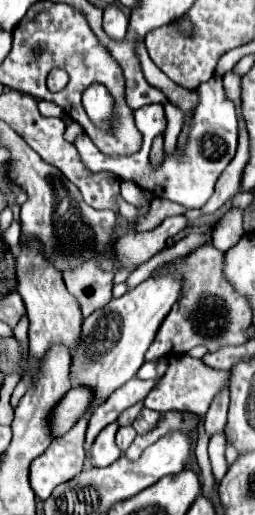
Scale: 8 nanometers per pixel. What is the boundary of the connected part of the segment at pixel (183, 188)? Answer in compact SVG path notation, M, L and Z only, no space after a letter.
M214 75L210 81L198 87L200 103L194 113L194 125L190 129L186 153L180 155L178 151L170 157L164 159L162 165L150 165L148 153L152 147L152 141L156 135L164 133L166 129L166 117L164 117L164 107L162 105L144 105L134 111L134 125L142 133L142 147L138 153L124 156L108 156L102 154L98 147L93 147L92 141L86 133L79 135L74 141L74 145L88 169L92 171L108 171L122 177L130 179L136 185L152 191L156 197L164 197L170 201L176 201L184 205L186 209L200 209L214 193L214 185L220 177L220 173L226 169L226 165L234 159L236 145L238 145L238 117L236 117L236 107L232 101L226 99L224 87L222 87L222 77Z

